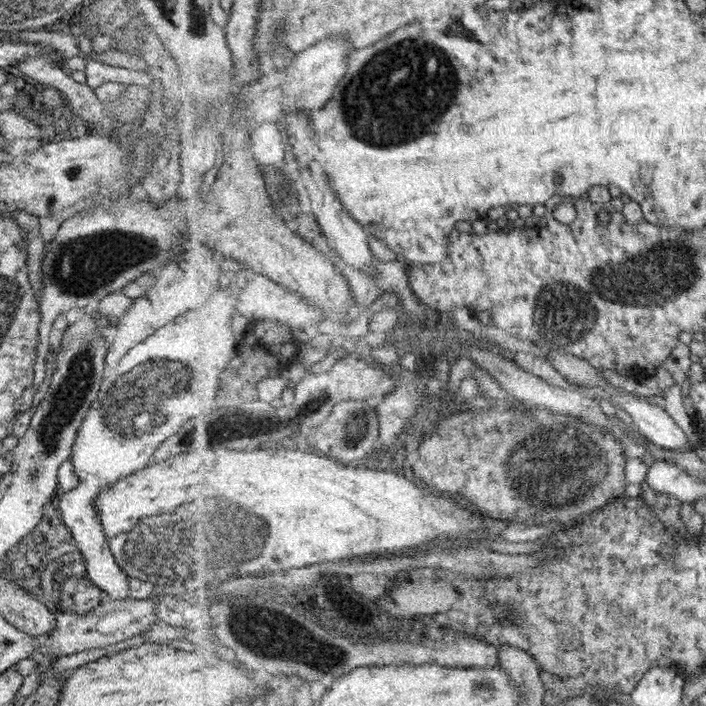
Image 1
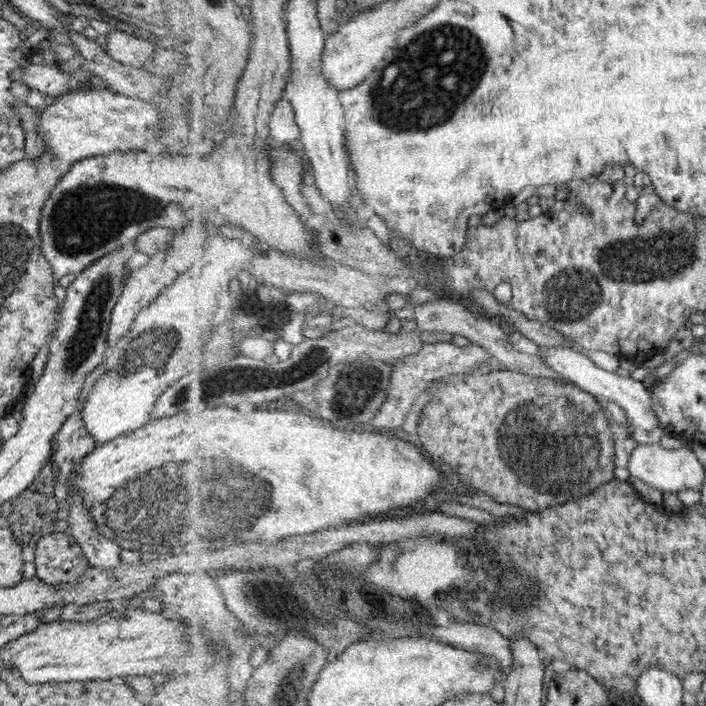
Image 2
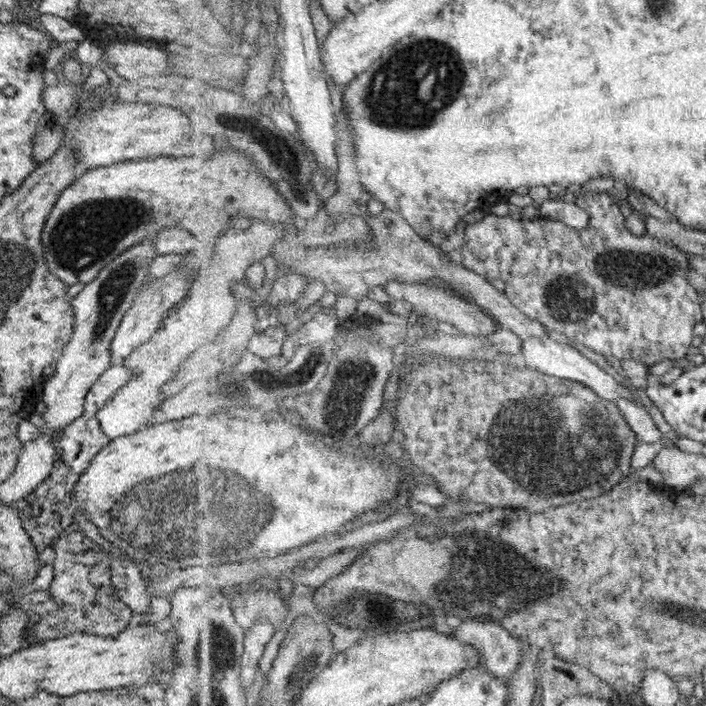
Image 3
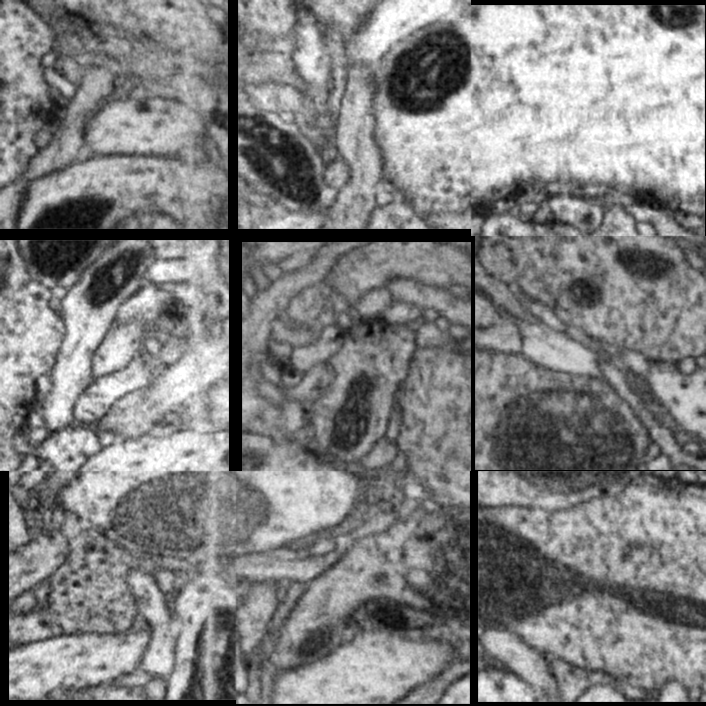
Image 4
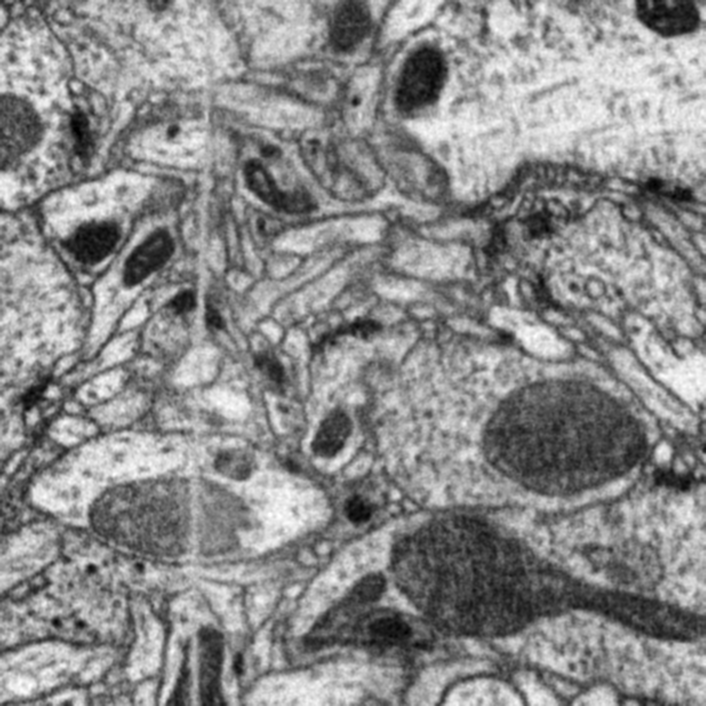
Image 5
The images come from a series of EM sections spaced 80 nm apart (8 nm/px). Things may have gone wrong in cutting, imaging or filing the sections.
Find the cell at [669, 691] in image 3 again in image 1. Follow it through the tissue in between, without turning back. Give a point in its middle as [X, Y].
[659, 694]

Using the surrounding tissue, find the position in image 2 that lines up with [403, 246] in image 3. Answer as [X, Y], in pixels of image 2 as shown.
[410, 259]

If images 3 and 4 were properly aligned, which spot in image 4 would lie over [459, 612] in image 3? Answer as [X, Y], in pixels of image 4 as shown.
[465, 615]

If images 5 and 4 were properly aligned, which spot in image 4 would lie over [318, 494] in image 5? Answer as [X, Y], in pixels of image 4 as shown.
[327, 484]

